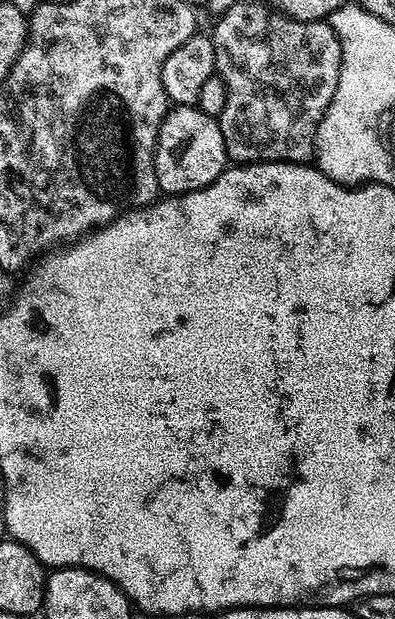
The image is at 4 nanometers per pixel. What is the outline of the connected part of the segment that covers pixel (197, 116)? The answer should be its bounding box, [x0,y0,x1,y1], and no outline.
[154,105,228,194]

